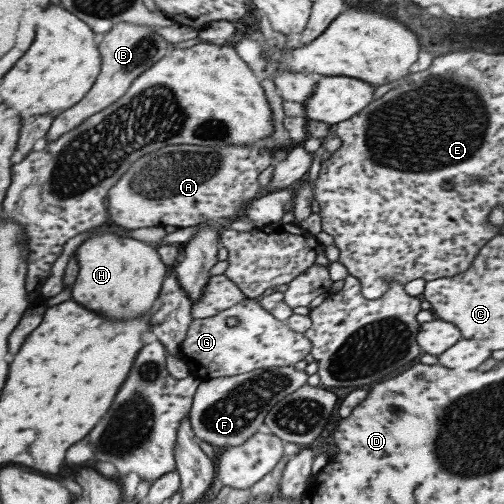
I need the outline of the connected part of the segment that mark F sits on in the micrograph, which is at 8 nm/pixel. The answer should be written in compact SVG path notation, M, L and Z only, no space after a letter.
M271 367L199 381L188 412L192 436L198 442L206 442L219 450L243 444L263 429L269 409L278 400L305 385L307 377L304 371L297 372L293 367Z

